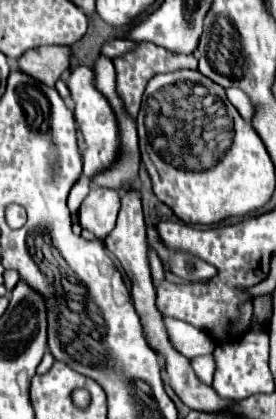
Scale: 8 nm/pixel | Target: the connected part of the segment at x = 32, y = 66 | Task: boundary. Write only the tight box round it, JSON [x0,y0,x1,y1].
[18,46,70,86]

